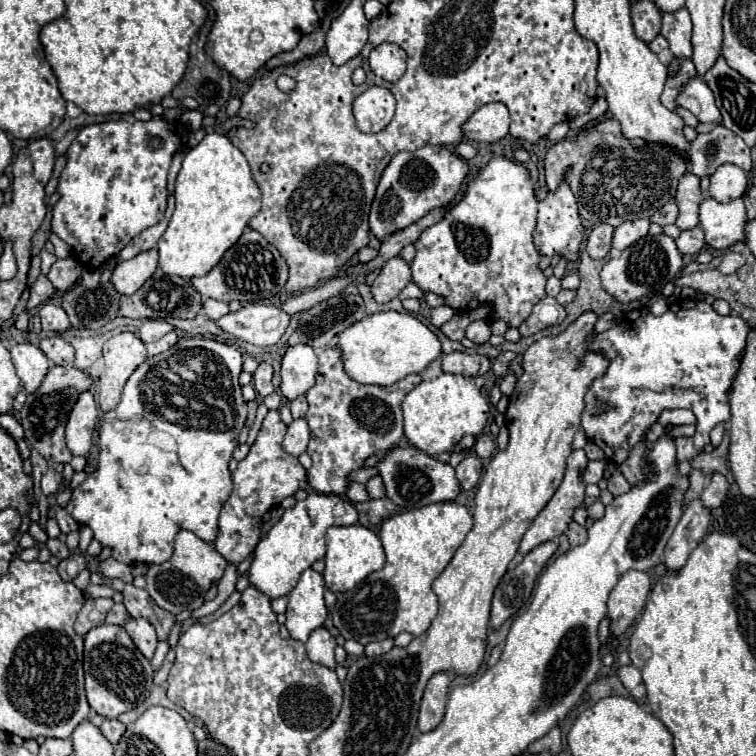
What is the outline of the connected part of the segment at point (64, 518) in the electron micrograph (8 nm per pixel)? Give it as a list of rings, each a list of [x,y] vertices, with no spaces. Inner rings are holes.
[[[60,507],[58,511],[56,511],[56,523],[58,523],[58,527],[60,527],[60,531],[62,533],[70,533],[70,531],[78,531],[78,523],[66,513],[66,509],[64,507]]]

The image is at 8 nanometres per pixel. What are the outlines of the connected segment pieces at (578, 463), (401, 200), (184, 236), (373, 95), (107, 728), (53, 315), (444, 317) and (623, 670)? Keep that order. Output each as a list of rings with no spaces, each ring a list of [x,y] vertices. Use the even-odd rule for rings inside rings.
[[[576,449],[576,451],[570,453],[570,457],[568,457],[568,467],[566,467],[566,475],[564,475],[562,485],[556,489],[556,493],[552,495],[552,499],[548,501],[548,505],[538,513],[538,517],[536,517],[534,523],[532,523],[532,527],[530,527],[530,529],[526,531],[526,535],[522,537],[522,543],[520,543],[520,549],[518,549],[522,555],[530,553],[530,551],[532,551],[534,547],[538,547],[540,543],[546,543],[546,541],[552,541],[552,539],[560,537],[560,535],[568,529],[568,523],[572,521],[574,509],[580,507],[582,501],[584,501],[584,487],[586,487],[586,483],[580,481],[580,477],[582,477],[582,471],[584,471],[586,463],[588,463],[588,457],[586,457],[584,449]]]
[[[424,145],[416,151],[400,151],[390,159],[386,169],[380,175],[376,195],[370,209],[370,231],[384,239],[418,219],[422,219],[428,211],[448,205],[458,193],[464,177],[468,175],[468,165],[458,155],[450,153],[446,147]]]
[[[222,133],[206,135],[194,149],[188,151],[188,155],[182,161],[182,169],[178,171],[176,179],[176,209],[174,215],[164,231],[164,235],[158,239],[158,251],[160,251],[160,269],[166,275],[178,275],[178,277],[200,277],[206,275],[220,259],[222,255],[240,239],[244,227],[248,221],[260,211],[260,187],[252,179],[250,165],[242,151],[230,143],[230,139]]]
[[[370,87],[354,101],[356,125],[362,133],[382,131],[394,117],[396,99],[386,87]]]
[[[104,719],[104,723],[100,725],[100,729],[102,729],[104,737],[106,737],[110,743],[118,743],[120,737],[124,735],[124,731],[126,731],[126,725],[120,723],[118,719]]]
[[[44,303],[38,309],[44,333],[64,333],[70,327],[66,311],[58,303]]]
[[[441,305],[431,311],[431,324],[440,328],[445,322],[449,321],[457,311],[449,306]]]
[[[626,665],[626,667],[620,667],[618,671],[618,677],[622,681],[622,685],[636,697],[636,699],[642,699],[646,695],[646,687],[644,687],[644,681],[642,681],[642,675],[640,671],[634,667],[634,665]]]

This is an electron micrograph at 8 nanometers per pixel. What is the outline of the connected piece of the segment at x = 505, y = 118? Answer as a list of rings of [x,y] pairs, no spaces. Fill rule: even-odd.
[[[488,103],[482,105],[472,117],[462,125],[462,133],[470,141],[478,143],[494,143],[508,135],[510,115],[504,103]]]

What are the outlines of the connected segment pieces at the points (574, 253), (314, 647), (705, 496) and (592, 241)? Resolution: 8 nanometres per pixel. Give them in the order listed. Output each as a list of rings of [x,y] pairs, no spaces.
[[[562,185],[558,191],[548,193],[548,197],[544,201],[540,201],[538,227],[534,231],[534,243],[542,255],[554,257],[556,253],[560,253],[568,261],[578,261],[578,249],[582,243],[582,237],[584,237],[584,227],[582,227],[582,221],[578,215],[576,199],[574,199],[570,187]]]
[[[322,627],[314,629],[306,641],[308,659],[312,659],[314,663],[320,663],[320,665],[326,665],[330,669],[336,667],[334,647],[336,647],[336,639],[328,633],[328,629],[322,629]]]
[[[712,473],[712,479],[710,483],[706,485],[704,493],[702,493],[702,501],[708,509],[714,509],[714,507],[720,507],[722,499],[726,497],[726,491],[728,491],[728,481],[722,473]]]
[[[602,223],[602,225],[596,225],[586,241],[586,251],[590,253],[590,257],[594,259],[602,259],[608,251],[610,251],[610,243],[612,243],[612,233],[614,233],[614,227],[608,225],[608,223]]]

